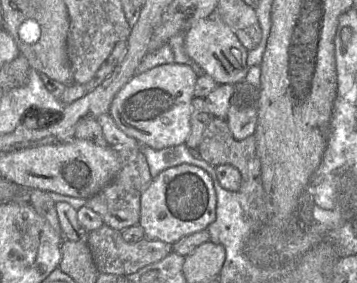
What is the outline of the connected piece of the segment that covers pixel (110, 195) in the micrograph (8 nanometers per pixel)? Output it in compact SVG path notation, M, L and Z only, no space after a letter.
M115 148L119 154L121 168L115 178L101 191L86 200L86 206L97 212L105 225L122 231L139 224L141 196L149 187L152 176L145 156L140 149Z

